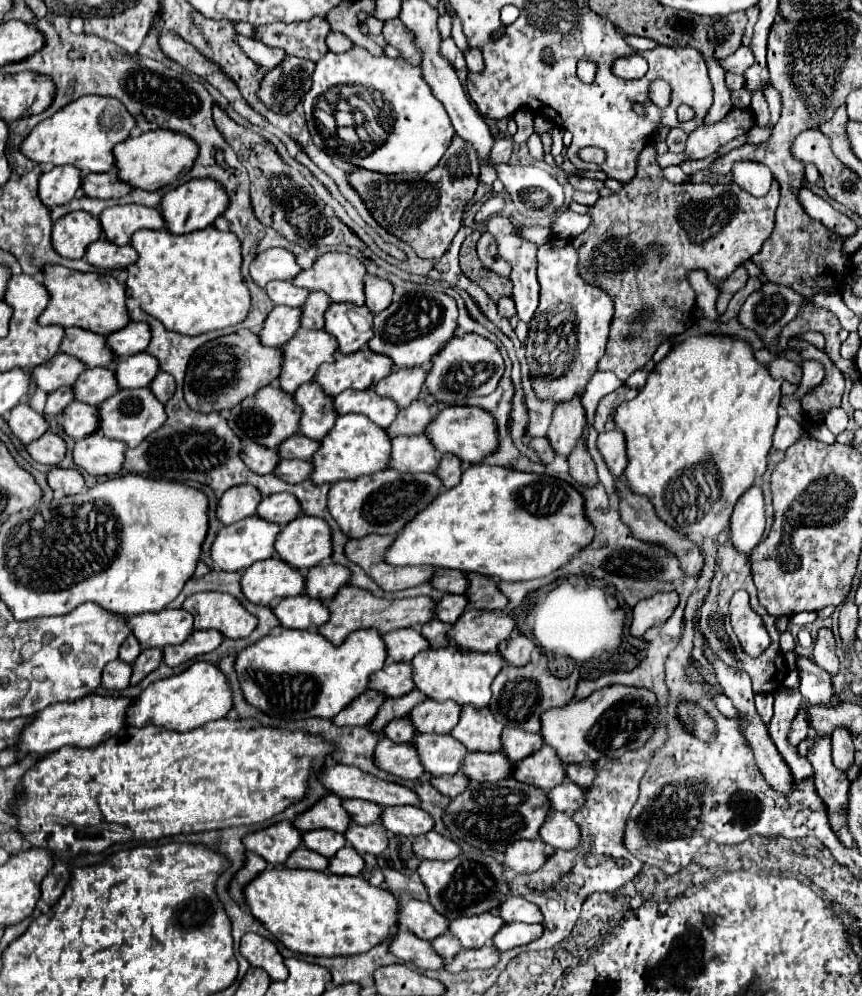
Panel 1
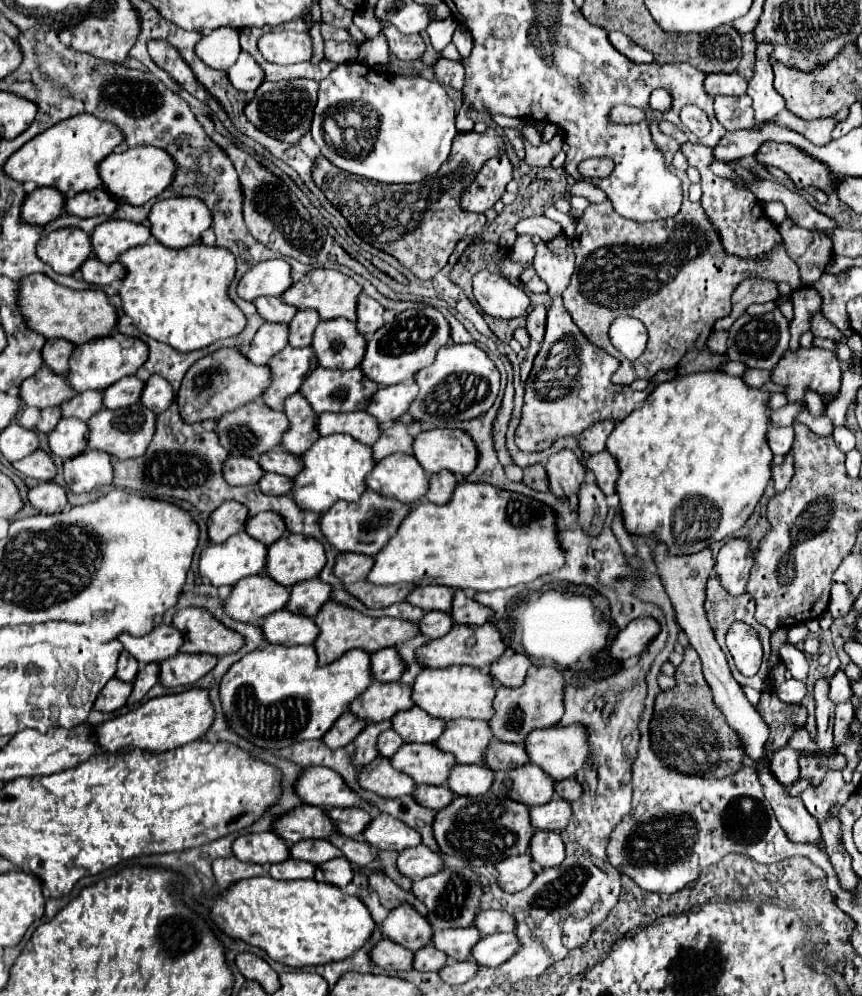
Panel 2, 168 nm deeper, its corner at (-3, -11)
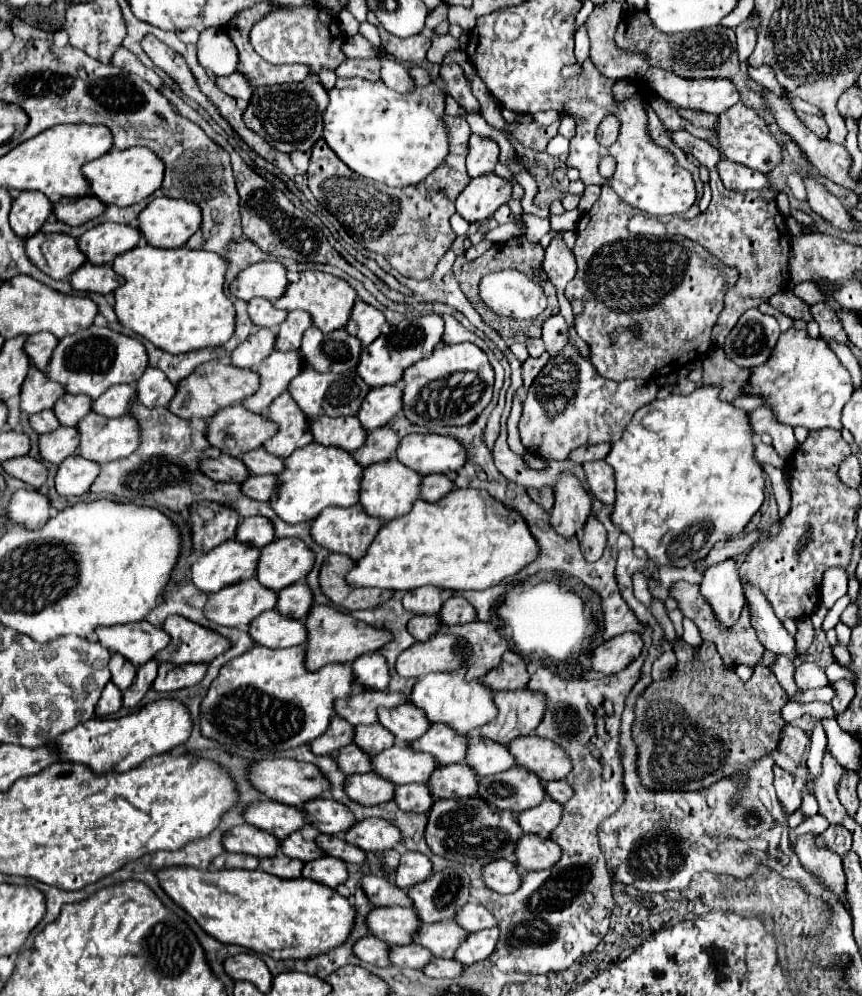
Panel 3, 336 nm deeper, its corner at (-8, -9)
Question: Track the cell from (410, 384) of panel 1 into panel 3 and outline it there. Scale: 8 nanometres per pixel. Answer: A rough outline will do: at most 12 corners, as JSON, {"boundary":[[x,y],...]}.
{"boundary":[[371,389],[357,419],[373,431],[401,411],[401,389]]}

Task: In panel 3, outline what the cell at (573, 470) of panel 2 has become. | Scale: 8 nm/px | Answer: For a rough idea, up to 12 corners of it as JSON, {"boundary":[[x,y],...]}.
{"boundary":[[575,475],[555,485],[551,527],[565,539],[579,535],[591,497]]}

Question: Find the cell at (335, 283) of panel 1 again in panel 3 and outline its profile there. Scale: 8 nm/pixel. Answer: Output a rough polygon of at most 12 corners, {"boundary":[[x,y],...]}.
{"boundary":[[303,271],[275,301],[315,327],[345,327],[357,293],[347,281]]}

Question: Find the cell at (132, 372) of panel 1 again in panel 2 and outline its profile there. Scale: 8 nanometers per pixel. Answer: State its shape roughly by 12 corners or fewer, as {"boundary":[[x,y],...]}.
{"boundary":[[136,375],[104,389],[104,407],[120,409],[140,401],[144,381]]}

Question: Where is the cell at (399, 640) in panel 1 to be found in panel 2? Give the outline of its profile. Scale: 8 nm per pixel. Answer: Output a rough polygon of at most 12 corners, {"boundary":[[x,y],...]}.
{"boundary":[[396,647],[372,653],[374,679],[398,681],[406,671]]}

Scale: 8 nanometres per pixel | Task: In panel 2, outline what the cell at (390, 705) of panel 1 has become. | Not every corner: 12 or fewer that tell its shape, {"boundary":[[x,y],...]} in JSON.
{"boundary":[[390,721],[368,723],[352,743],[354,761],[364,767],[376,755],[376,739]]}

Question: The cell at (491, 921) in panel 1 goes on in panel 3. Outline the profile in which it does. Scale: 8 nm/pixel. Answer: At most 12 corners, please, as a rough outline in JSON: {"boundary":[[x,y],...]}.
{"boundary":[[455,921],[421,925],[413,943],[451,959],[467,931]]}

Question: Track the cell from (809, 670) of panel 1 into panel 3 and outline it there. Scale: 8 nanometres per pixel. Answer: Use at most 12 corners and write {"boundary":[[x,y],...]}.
{"boundary":[[745,583],[751,625],[765,649],[795,659],[795,639],[755,585]]}

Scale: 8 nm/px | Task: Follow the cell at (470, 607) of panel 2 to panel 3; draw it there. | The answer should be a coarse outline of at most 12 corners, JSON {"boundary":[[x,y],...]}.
{"boundary":[[451,597],[439,617],[443,625],[463,625],[475,619],[467,599]]}

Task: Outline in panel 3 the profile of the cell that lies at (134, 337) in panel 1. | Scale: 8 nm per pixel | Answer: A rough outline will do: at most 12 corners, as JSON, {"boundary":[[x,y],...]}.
{"boundary":[[109,327],[59,339],[47,377],[97,399],[135,383],[141,341]]}

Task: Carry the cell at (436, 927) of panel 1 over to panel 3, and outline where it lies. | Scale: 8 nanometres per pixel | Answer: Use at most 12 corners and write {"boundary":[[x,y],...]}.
{"boundary":[[373,907],[367,929],[387,945],[409,945],[419,923],[407,907]]}

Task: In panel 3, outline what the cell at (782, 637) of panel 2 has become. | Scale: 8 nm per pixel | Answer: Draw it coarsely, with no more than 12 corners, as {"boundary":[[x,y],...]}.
{"boundary":[[715,645],[635,703],[645,789],[697,791],[777,747],[789,697]]}

